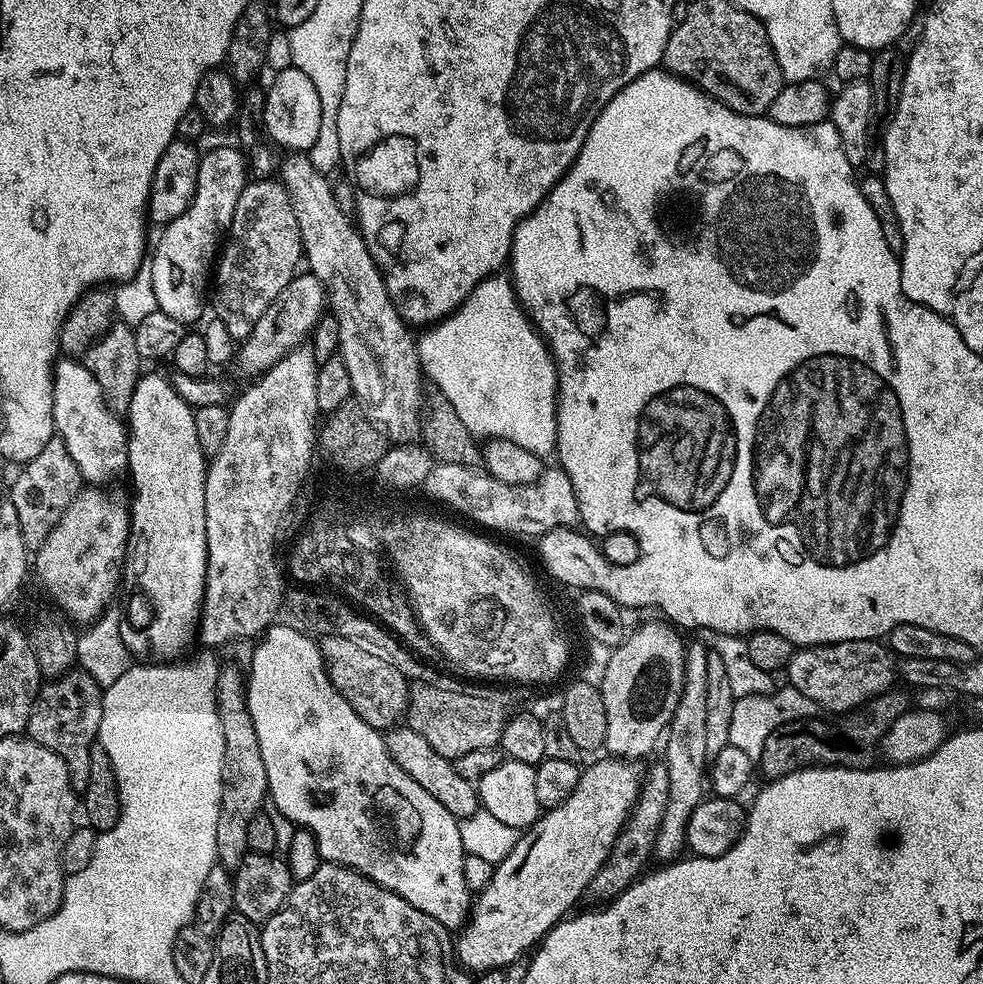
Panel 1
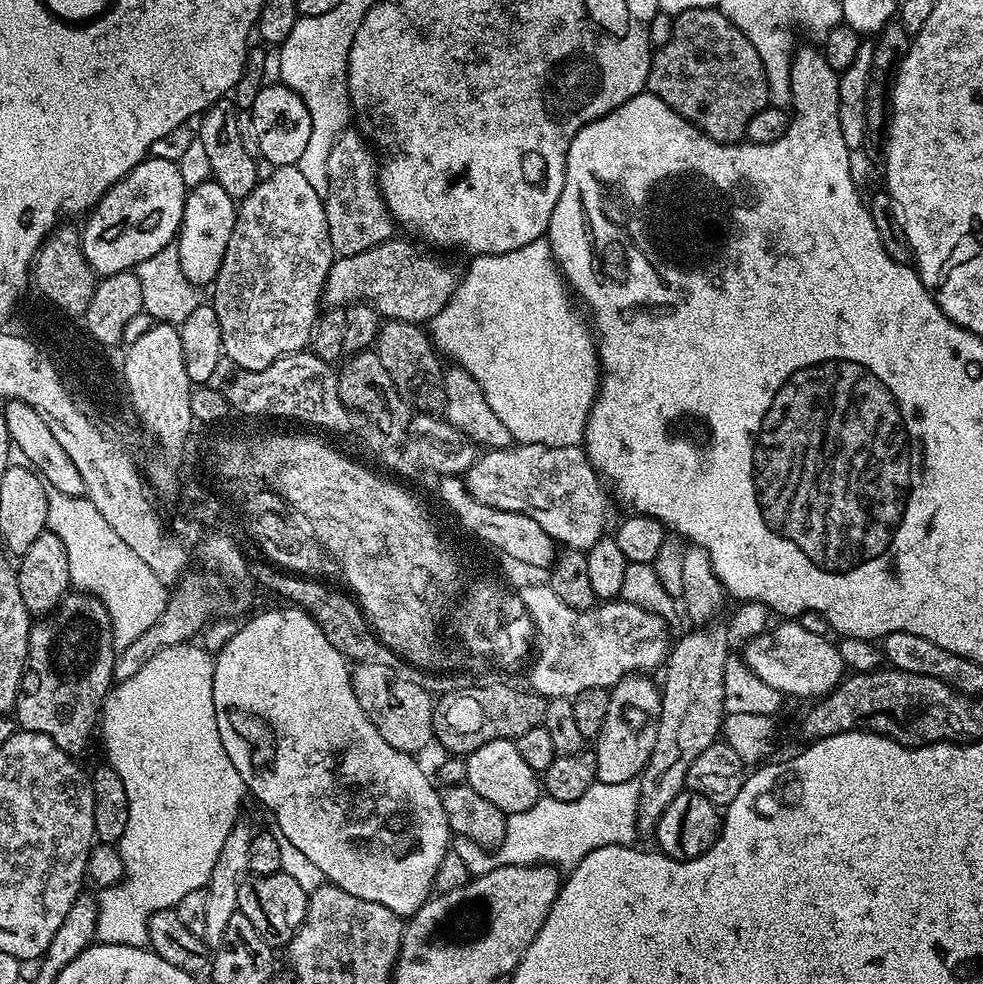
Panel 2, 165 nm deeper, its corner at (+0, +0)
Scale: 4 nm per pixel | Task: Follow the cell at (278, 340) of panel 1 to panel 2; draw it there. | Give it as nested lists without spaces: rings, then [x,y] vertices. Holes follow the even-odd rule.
[[[404,239],[408,240],[387,240],[370,250],[362,250],[362,254],[336,256],[324,283],[323,303],[328,308],[344,308],[367,302],[375,306],[384,320],[427,325],[450,302],[458,272],[446,261],[439,260],[435,251],[421,246],[415,239]]]

